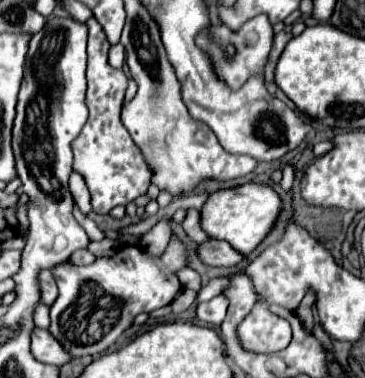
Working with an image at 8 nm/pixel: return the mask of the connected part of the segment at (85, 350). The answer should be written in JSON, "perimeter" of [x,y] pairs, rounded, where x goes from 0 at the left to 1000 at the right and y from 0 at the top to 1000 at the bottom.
{"perimeter":[[[482,630],[466,635],[444,677],[411,677],[384,651],[329,651],[318,677],[263,683],[263,693],[252,693],[247,704],[203,704],[192,698],[192,688],[148,704],[142,725],[159,757],[159,788],[148,810],[137,810],[137,884],[148,884],[159,905],[170,905],[175,926],[192,931],[197,947],[263,942],[290,931],[329,894],[329,884],[362,862],[367,841],[384,825],[416,825],[477,794],[477,783],[499,762],[482,735],[482,714],[493,714],[499,704],[510,704],[510,656]]]}

